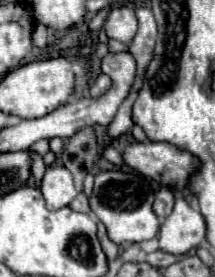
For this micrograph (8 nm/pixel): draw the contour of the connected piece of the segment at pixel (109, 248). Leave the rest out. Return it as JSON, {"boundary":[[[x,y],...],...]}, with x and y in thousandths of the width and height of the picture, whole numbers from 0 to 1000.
{"boundary":[[[456,805],[456,863],[465,863],[465,877],[474,877],[474,906],[493,913],[502,942],[530,942],[530,935],[558,921],[558,884],[540,884],[530,870],[502,863],[493,827],[484,827],[474,805]]]}

